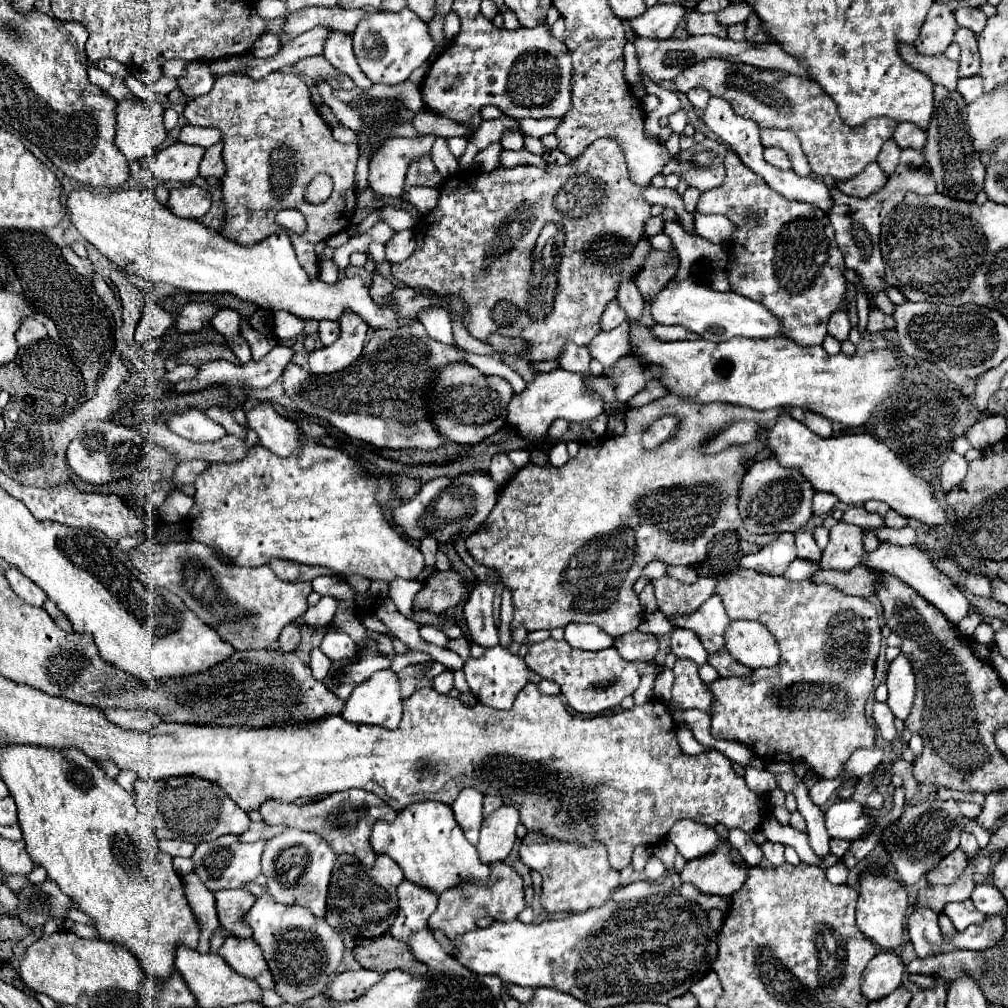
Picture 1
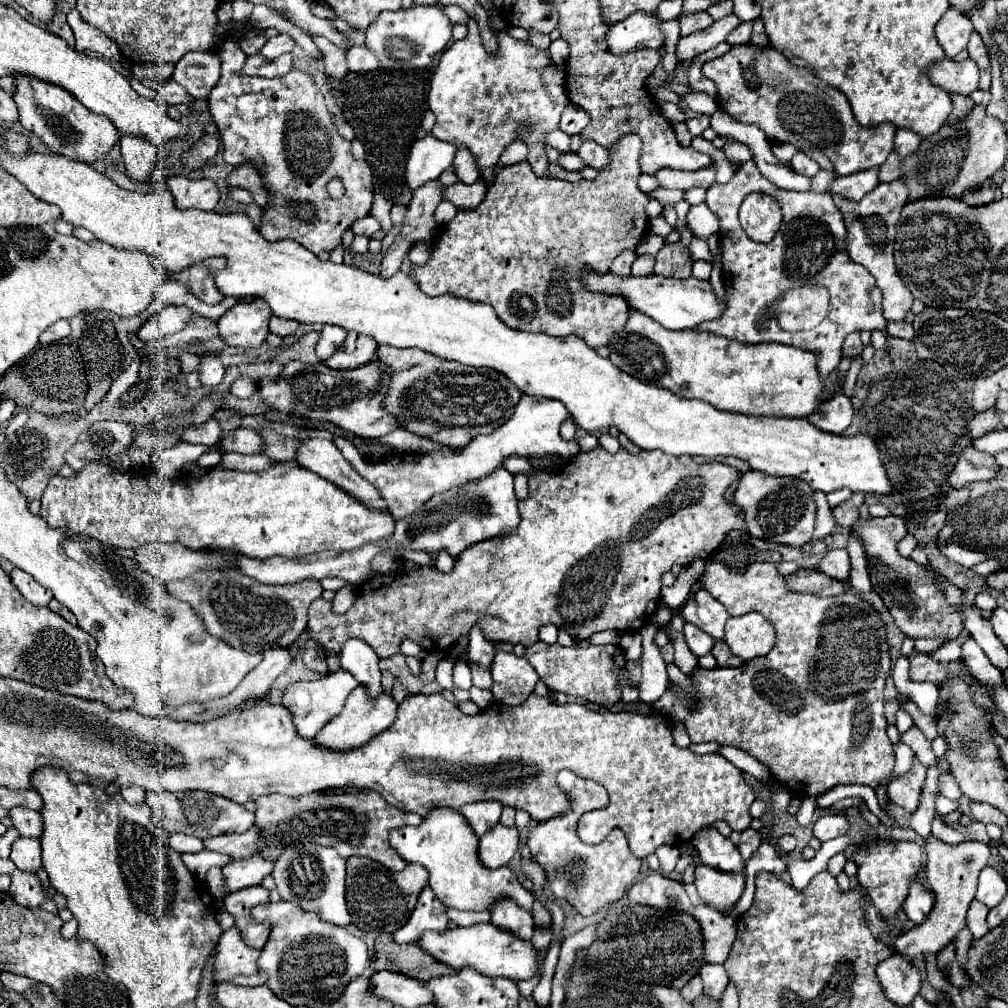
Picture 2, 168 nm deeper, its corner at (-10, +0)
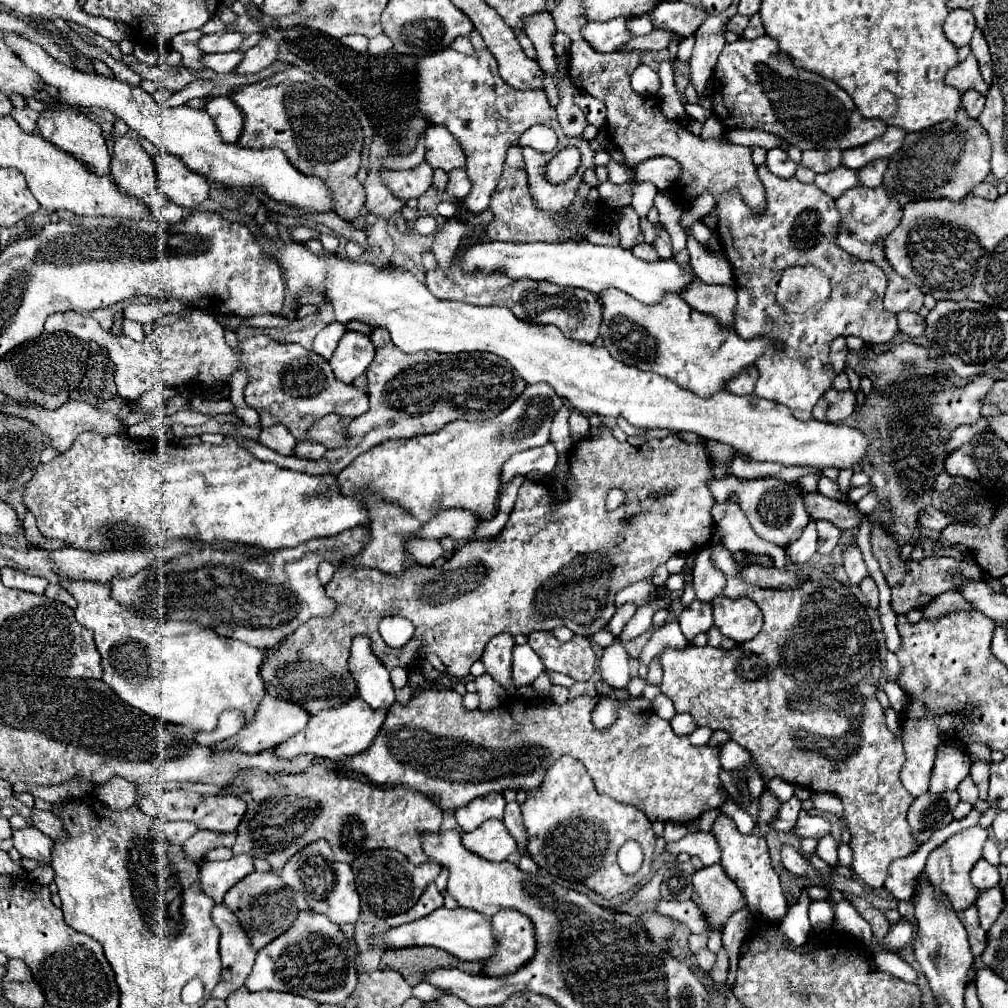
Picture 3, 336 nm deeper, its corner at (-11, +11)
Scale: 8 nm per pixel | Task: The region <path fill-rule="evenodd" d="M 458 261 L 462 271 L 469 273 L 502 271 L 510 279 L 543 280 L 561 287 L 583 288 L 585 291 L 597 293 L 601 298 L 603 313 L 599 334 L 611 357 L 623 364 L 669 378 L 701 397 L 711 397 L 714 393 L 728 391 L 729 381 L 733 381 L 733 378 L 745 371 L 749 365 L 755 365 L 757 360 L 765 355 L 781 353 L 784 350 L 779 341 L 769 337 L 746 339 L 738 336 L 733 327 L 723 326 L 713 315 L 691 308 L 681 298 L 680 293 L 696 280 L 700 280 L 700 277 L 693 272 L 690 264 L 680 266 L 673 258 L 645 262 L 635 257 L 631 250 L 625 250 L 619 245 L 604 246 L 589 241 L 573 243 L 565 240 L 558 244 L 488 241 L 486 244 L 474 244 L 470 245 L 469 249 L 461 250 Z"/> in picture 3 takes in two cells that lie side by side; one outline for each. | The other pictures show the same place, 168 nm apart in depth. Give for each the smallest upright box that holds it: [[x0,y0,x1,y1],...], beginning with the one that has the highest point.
[[458,240,700,305],[598,288,784,397]]

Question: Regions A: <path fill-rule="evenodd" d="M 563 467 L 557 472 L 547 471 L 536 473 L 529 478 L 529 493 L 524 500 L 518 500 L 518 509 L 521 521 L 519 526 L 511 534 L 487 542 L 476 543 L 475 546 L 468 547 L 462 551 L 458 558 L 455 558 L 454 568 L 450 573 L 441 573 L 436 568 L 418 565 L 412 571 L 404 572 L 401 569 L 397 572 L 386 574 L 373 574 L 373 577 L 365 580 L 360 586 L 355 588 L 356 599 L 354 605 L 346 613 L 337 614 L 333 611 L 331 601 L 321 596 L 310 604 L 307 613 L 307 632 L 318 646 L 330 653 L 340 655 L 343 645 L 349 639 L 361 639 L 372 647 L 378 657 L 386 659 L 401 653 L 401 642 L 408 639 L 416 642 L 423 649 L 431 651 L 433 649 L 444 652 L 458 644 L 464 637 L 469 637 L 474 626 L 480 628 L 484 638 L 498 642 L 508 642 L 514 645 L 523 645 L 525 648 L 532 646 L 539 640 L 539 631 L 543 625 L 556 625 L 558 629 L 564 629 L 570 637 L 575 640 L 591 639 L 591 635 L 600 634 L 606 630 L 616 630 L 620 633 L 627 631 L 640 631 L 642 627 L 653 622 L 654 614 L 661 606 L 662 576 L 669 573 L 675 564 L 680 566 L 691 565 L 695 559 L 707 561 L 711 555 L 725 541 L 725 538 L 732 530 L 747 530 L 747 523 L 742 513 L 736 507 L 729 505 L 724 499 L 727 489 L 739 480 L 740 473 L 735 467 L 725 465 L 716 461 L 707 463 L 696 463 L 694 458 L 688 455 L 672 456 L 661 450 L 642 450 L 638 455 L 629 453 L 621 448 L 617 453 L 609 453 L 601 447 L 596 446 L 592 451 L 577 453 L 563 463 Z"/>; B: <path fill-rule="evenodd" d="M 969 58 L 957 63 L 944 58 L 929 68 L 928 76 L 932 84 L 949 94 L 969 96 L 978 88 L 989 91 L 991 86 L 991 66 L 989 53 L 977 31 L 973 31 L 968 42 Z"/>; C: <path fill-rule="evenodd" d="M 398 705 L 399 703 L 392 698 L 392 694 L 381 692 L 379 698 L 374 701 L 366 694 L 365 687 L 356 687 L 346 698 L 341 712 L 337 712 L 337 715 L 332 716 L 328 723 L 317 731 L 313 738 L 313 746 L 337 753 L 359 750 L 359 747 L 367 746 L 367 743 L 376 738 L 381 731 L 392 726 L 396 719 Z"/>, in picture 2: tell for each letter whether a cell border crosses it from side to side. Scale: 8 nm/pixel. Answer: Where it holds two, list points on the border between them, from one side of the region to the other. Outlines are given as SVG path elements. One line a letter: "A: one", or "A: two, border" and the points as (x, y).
A: one
B: two, border (969, 58), (978, 67), (979, 87)
C: one

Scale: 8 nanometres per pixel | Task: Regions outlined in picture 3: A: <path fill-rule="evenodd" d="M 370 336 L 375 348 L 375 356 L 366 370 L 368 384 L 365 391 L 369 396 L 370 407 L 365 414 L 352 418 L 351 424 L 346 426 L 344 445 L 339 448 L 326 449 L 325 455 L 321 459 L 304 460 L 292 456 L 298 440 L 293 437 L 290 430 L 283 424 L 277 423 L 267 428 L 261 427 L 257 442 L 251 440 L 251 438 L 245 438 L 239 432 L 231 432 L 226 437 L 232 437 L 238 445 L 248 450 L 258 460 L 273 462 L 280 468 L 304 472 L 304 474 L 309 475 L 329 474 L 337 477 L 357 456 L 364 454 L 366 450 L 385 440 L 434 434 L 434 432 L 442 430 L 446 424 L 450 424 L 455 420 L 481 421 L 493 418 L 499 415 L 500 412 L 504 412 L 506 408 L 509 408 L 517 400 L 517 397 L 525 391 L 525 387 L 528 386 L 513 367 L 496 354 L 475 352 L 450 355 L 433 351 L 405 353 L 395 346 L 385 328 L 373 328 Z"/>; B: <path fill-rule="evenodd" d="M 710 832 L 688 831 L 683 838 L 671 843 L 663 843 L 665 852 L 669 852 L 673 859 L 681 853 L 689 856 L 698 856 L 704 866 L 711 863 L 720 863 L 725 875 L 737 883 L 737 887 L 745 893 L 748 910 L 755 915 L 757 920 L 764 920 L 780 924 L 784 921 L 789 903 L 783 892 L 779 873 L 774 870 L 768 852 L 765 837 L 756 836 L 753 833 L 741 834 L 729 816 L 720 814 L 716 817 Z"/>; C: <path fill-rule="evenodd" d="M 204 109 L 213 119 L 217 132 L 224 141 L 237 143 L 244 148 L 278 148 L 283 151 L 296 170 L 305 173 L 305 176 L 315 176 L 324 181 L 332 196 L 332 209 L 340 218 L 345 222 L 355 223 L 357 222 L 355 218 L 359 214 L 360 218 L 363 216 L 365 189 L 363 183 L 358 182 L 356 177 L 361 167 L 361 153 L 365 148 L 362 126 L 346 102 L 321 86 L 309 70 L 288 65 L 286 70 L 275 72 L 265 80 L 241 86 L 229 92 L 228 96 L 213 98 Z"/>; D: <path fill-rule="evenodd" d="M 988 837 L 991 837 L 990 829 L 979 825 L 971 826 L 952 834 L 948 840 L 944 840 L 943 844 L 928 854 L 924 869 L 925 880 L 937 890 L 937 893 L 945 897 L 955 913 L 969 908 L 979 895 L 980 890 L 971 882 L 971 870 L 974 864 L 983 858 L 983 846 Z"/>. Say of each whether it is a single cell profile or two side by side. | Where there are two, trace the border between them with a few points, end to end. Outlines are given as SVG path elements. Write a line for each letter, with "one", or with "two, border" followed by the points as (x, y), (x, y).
A: two, border (257, 442), (281, 454), (291, 456)
B: two, border (710, 832), (719, 848), (720, 862)
C: two, border (227, 97), (240, 110), (243, 116), (243, 126), (236, 142)
D: one

